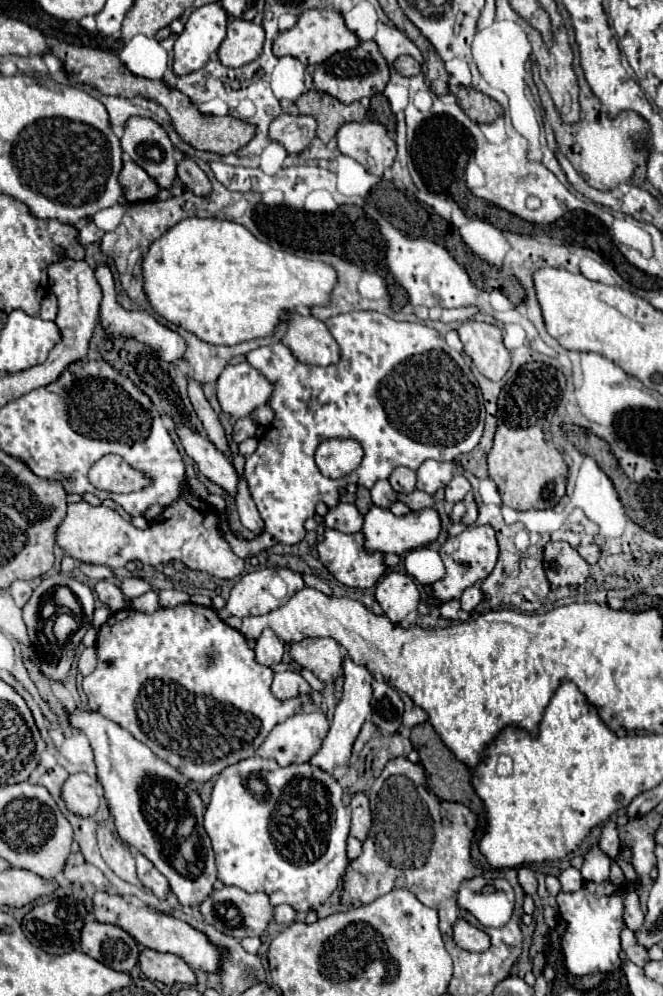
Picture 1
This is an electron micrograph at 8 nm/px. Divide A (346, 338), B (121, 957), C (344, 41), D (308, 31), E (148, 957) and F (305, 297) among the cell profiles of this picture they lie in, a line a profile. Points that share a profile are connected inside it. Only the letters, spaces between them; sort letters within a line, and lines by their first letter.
A
B
C D
E
F

